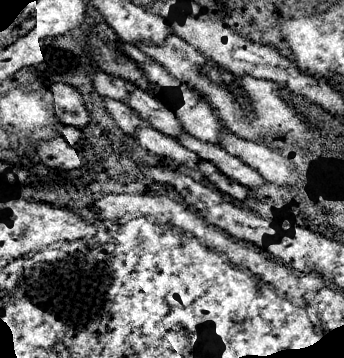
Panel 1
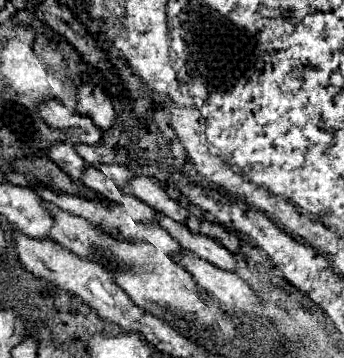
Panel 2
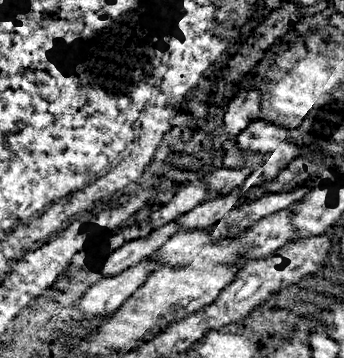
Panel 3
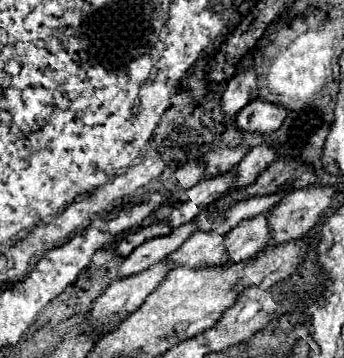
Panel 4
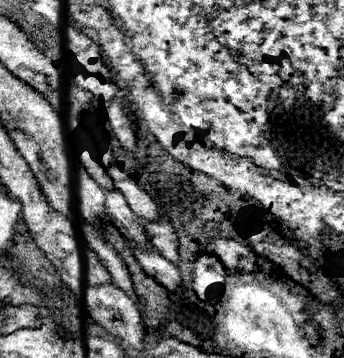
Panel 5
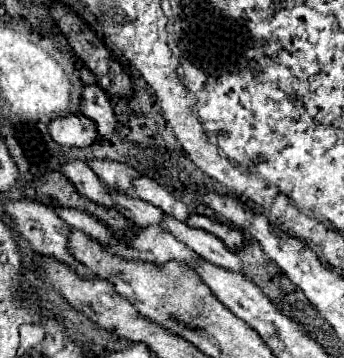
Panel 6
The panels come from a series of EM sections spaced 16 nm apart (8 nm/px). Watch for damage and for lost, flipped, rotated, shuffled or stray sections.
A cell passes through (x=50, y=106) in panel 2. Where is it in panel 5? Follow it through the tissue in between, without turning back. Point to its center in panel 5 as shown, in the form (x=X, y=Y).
(x=207, y=276)

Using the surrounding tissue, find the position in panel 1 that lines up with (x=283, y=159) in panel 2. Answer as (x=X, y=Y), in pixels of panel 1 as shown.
(x=191, y=277)

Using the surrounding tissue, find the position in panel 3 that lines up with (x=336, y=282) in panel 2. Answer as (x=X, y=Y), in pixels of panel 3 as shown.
(x=3, y=286)

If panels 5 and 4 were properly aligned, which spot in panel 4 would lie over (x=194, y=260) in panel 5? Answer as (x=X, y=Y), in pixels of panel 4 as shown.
(x=241, y=133)

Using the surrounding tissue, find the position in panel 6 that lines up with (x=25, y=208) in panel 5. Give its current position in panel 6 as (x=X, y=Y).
(x=140, y=339)

